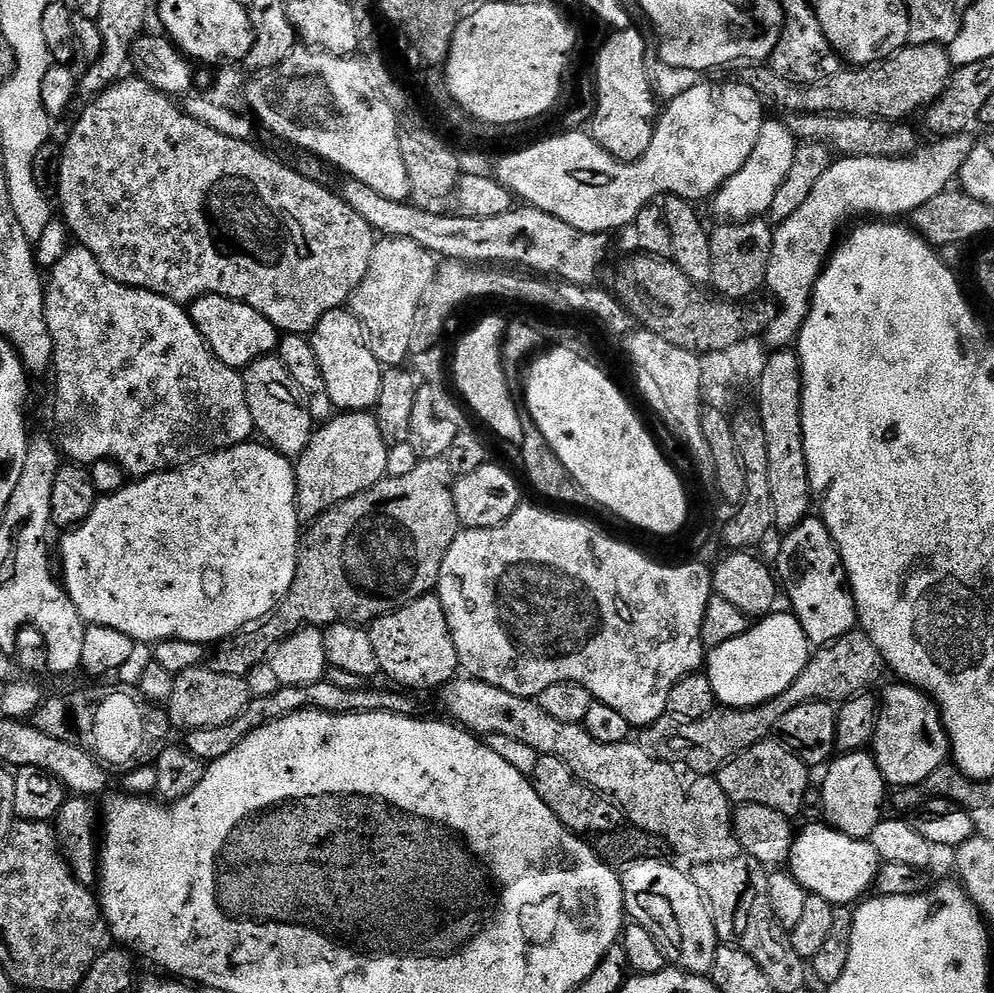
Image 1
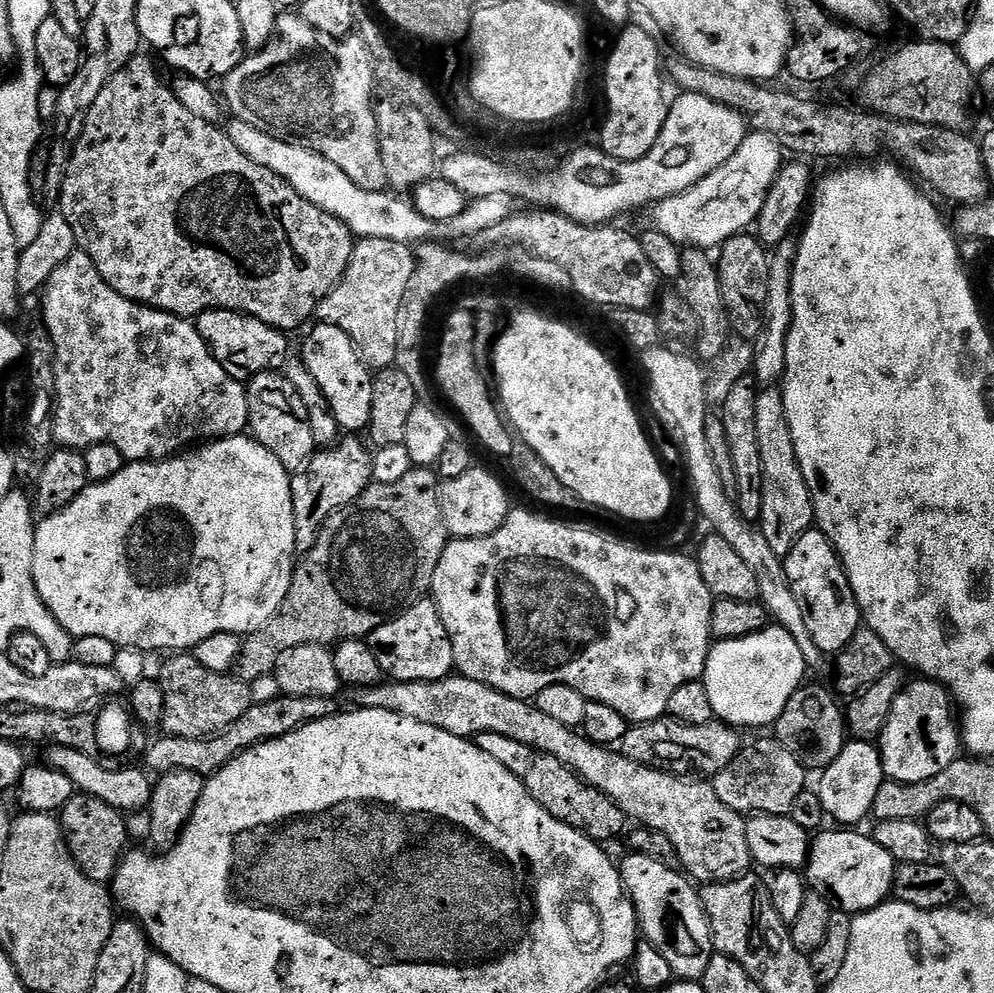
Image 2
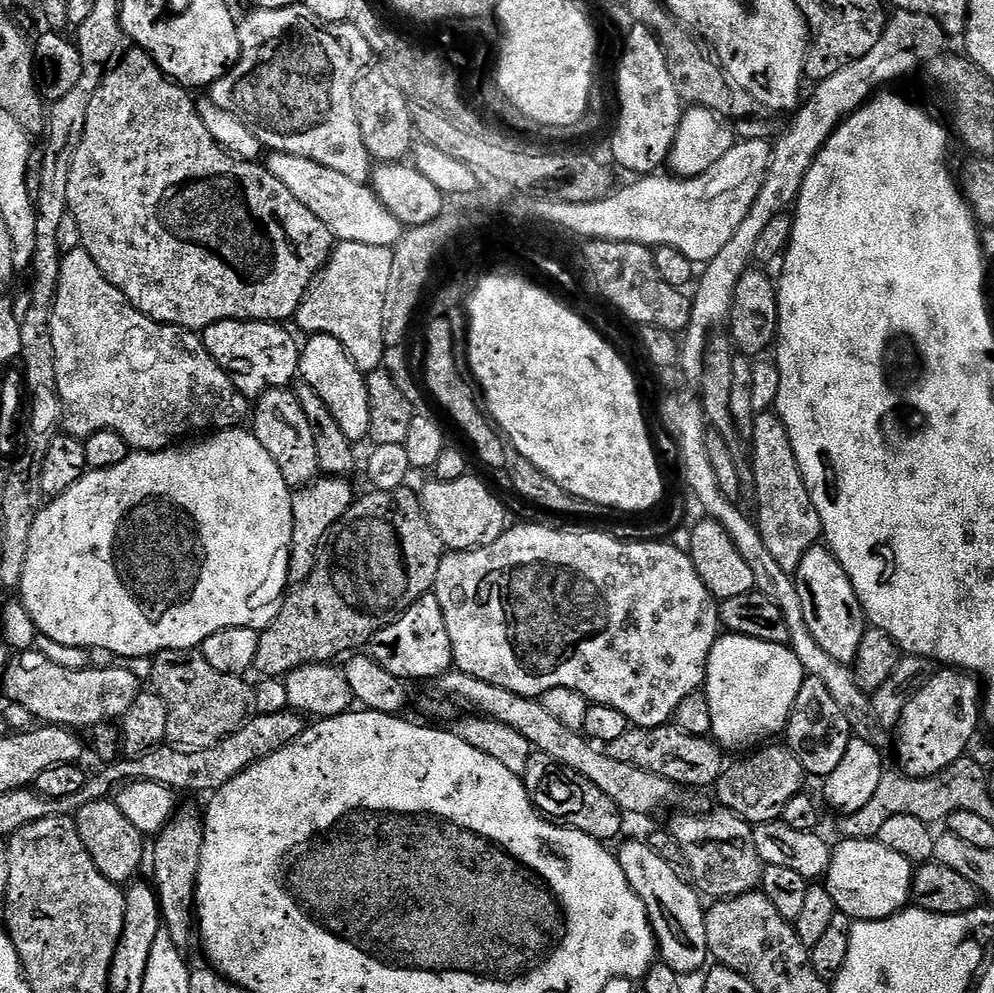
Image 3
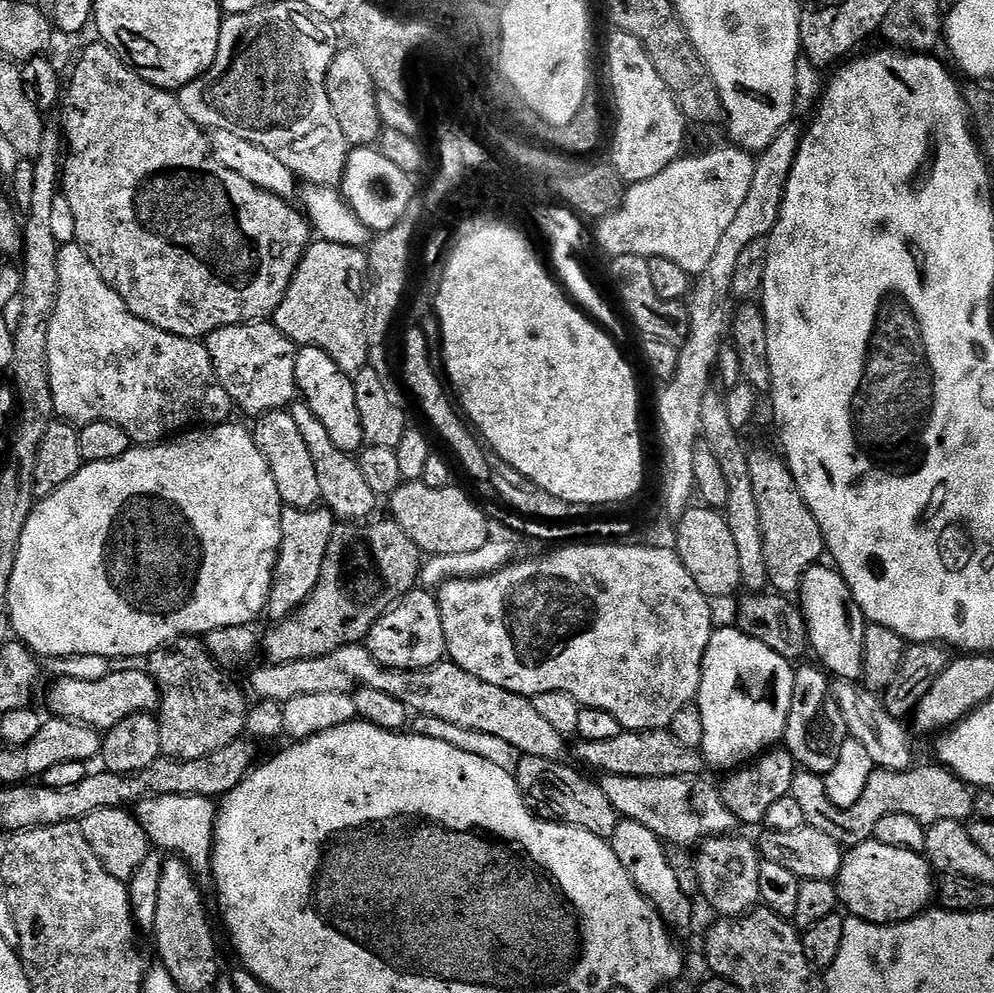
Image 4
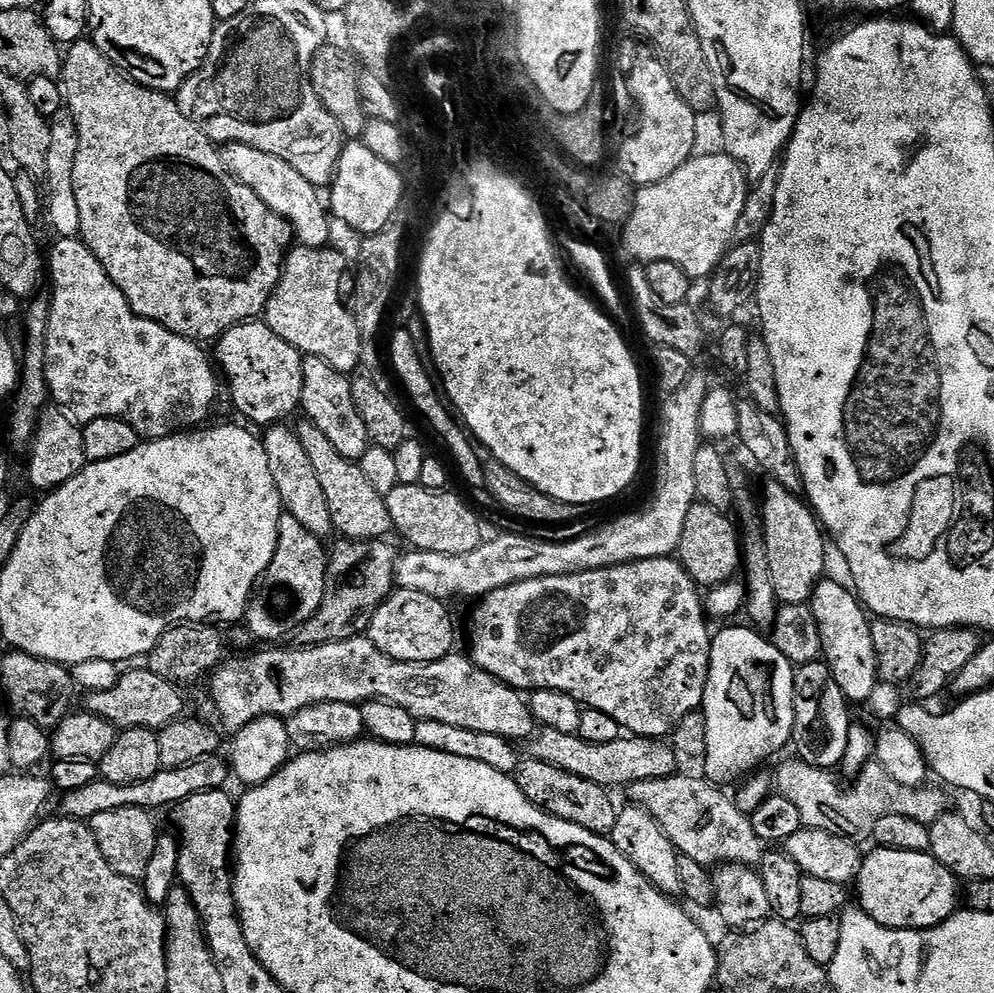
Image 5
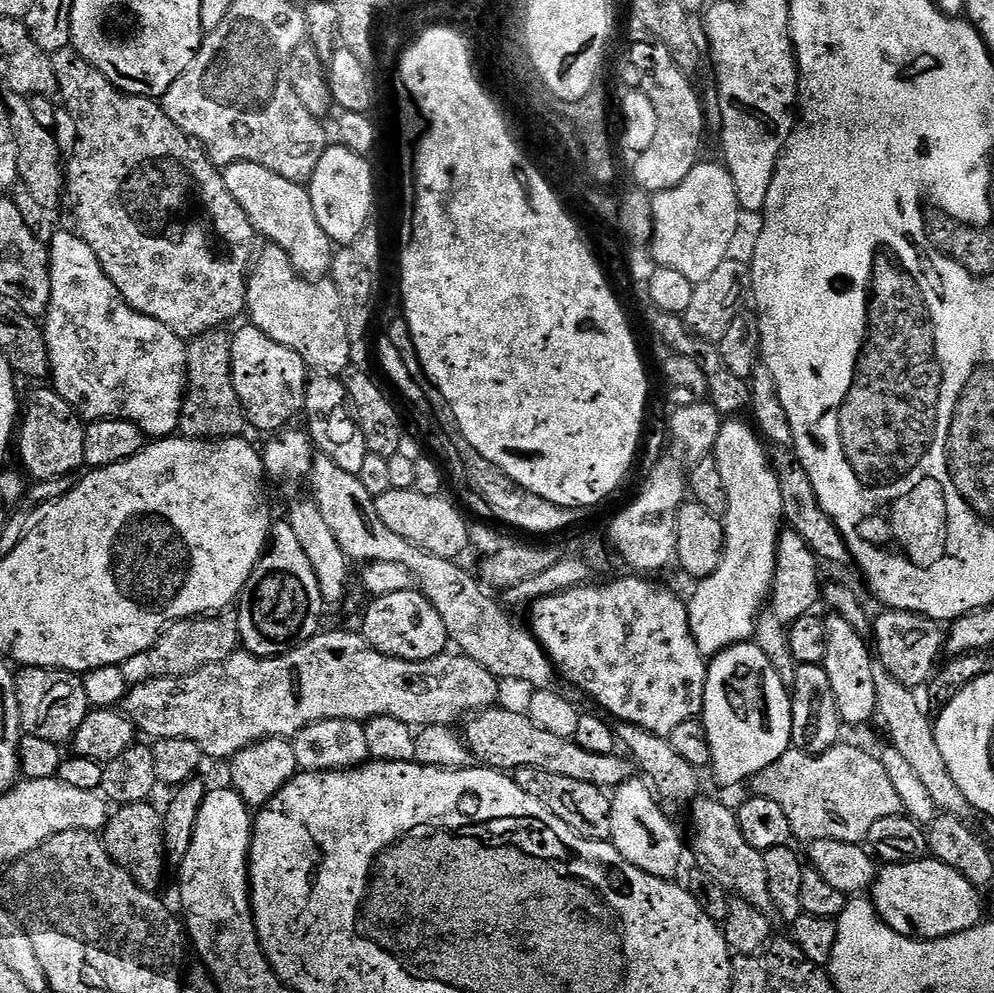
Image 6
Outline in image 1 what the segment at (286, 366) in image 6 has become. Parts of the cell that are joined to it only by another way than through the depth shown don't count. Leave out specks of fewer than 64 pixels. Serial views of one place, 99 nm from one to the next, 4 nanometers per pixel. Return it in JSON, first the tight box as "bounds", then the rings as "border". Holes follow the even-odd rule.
{"bounds":[190,296,281,370],"border":[[[203,296],[192,301],[190,315],[194,326],[208,343],[208,349],[226,366],[243,370],[261,360],[263,356],[273,355],[280,347],[281,333],[258,310],[246,306],[240,300],[221,296]]]}

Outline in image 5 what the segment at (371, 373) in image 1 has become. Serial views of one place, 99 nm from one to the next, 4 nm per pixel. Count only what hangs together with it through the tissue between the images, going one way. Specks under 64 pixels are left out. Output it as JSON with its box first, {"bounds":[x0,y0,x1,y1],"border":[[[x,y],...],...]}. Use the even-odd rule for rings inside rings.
{"bounds":[300,356,370,461],"border":[[[304,356],[302,366],[302,398],[300,408],[303,415],[311,420],[312,424],[330,438],[334,450],[342,454],[347,460],[360,461],[362,454],[370,447],[370,441],[366,434],[366,422],[362,422],[362,414],[354,406],[354,394],[352,393],[352,381],[345,373],[334,370],[330,362],[322,358]]]}

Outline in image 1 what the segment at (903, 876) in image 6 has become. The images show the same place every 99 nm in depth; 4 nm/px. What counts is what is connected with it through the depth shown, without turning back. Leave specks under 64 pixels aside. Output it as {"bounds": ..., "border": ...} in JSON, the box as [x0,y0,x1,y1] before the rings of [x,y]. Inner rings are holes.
{"bounds":[792,822,882,906],"border":[[[808,822],[803,826],[792,842],[792,877],[802,882],[809,894],[826,898],[834,906],[852,906],[863,901],[873,891],[882,863],[871,842],[848,837],[824,822]]]}

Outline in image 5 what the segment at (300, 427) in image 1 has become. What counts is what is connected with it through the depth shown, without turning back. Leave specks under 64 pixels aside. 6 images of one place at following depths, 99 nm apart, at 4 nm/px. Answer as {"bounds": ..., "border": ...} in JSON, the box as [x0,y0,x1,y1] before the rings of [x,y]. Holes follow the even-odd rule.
{"bounds":[263,423,334,538],"border":[[[287,423],[273,424],[263,433],[266,458],[270,458],[270,474],[274,474],[274,486],[278,486],[280,502],[287,515],[293,516],[306,530],[321,538],[333,535],[334,529],[330,518],[330,505],[326,502],[326,490],[322,490],[318,482],[318,474],[314,471],[314,462],[310,462],[306,454],[306,446],[302,446],[299,431],[288,429]]]}

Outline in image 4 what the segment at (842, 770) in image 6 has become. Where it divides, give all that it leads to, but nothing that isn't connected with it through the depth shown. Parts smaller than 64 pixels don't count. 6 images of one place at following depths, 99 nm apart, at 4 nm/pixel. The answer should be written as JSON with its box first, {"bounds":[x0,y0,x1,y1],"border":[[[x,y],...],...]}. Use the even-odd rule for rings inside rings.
{"bounds":[790,766,976,849],"border":[[[914,766],[906,772],[876,768],[866,782],[865,792],[852,808],[836,806],[827,796],[825,777],[807,770],[797,771],[790,794],[802,806],[807,827],[822,830],[822,834],[830,834],[830,838],[834,838],[845,849],[857,848],[862,842],[873,839],[874,826],[878,826],[878,821],[886,818],[886,814],[906,814],[914,818],[914,822],[925,826],[947,820],[964,822],[973,815],[971,812],[976,808],[973,789],[951,768],[935,767]]]}

